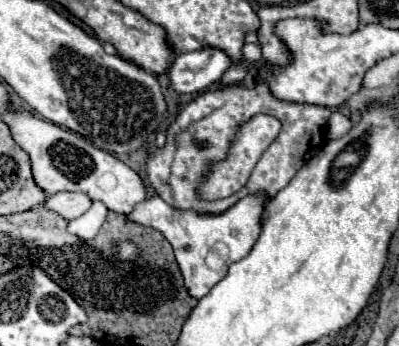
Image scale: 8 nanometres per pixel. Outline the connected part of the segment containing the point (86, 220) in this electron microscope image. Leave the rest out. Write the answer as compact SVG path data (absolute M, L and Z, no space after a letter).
M97 201L97 203L95 203L95 209L87 211L87 213L85 213L83 217L79 217L79 219L69 221L67 231L73 233L73 235L77 235L77 237L81 237L81 239L93 239L93 237L97 235L99 227L101 227L105 215L107 215L107 207Z

